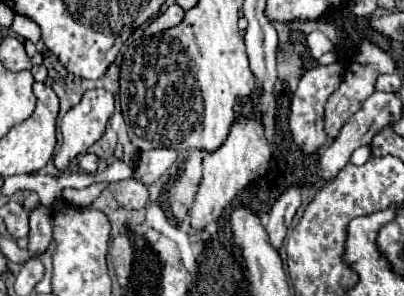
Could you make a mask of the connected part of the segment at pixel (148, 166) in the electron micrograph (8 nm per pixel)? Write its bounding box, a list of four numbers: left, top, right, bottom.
[134,148,176,184]

